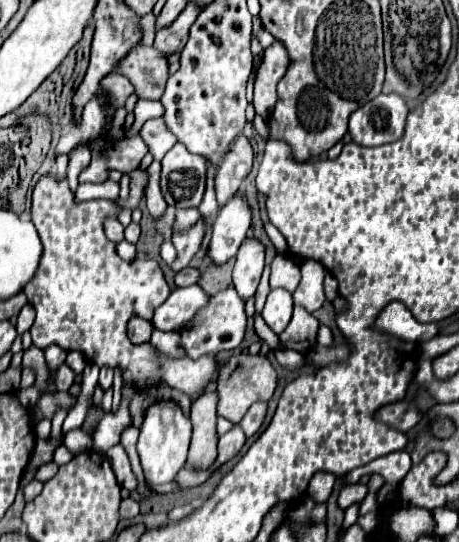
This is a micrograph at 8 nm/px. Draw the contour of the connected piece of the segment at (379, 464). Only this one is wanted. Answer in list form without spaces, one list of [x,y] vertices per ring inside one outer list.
[[[394,451],[394,453],[382,455],[382,457],[366,463],[366,465],[350,471],[346,475],[346,483],[358,483],[360,477],[364,474],[372,475],[372,471],[382,475],[386,483],[400,483],[406,477],[406,473],[410,471],[410,467],[412,467],[410,455],[406,451]]]

